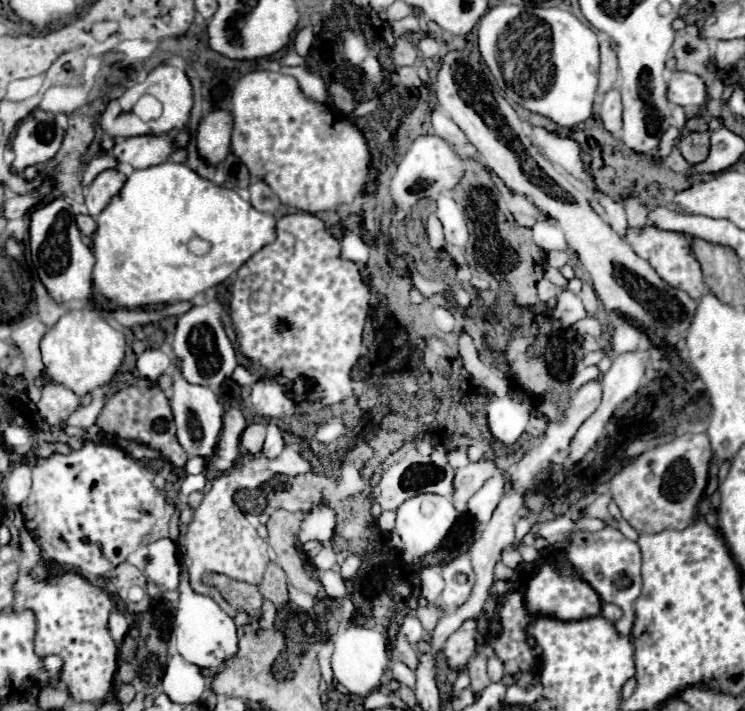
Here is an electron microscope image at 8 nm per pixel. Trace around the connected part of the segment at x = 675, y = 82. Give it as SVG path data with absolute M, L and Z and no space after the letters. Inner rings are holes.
M675 72L669 82L669 100L683 108L707 106L707 84L697 74Z

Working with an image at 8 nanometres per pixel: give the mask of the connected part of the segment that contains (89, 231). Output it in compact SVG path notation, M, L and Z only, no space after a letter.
M77 216L77 226L79 226L81 234L87 238L91 238L95 234L95 228L97 228L95 220L91 216Z

